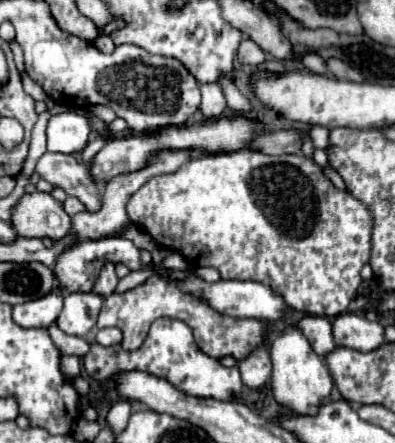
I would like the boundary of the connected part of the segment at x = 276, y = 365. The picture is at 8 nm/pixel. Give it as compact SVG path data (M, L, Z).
M292 330L288 334L278 334L270 342L270 358L272 358L272 392L278 404L292 410L300 416L318 414L320 406L330 400L330 392L334 388L330 370L322 362L322 358L312 350L308 340L300 330Z

